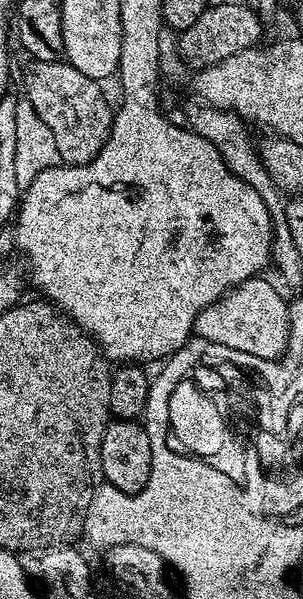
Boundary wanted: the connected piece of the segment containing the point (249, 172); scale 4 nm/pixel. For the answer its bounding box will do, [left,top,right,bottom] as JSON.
[183,92,287,223]

